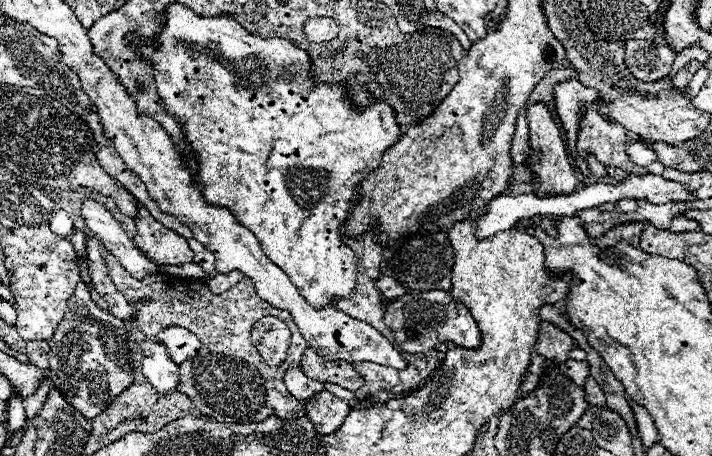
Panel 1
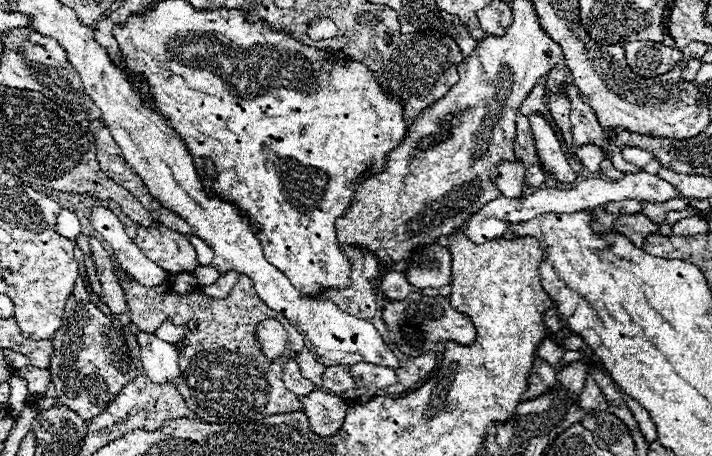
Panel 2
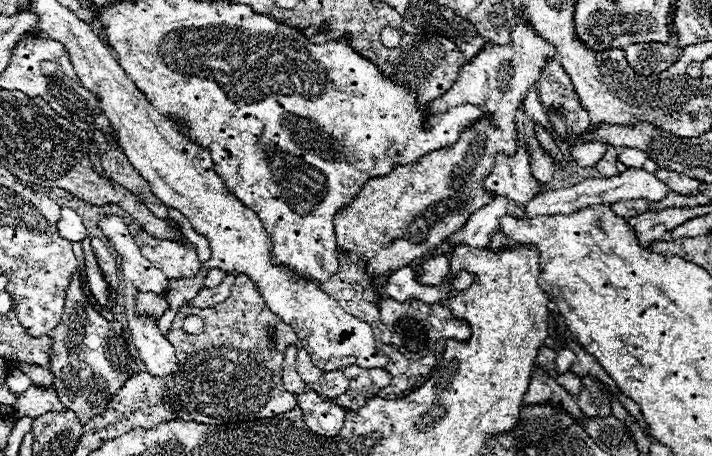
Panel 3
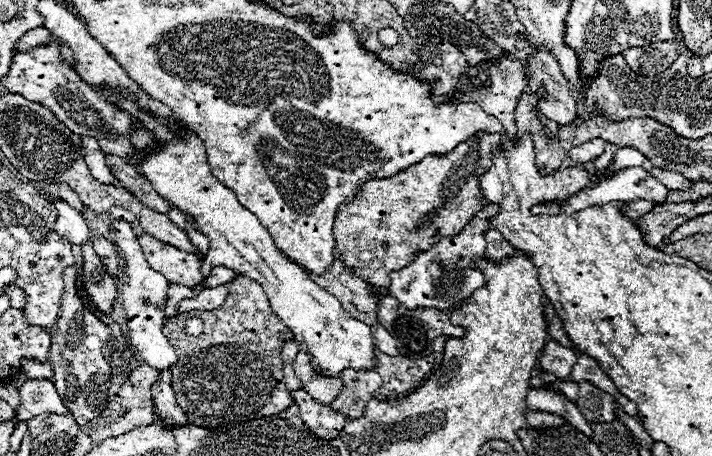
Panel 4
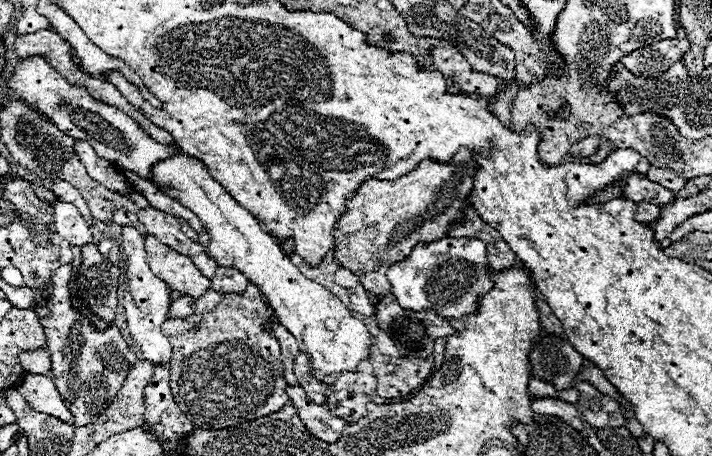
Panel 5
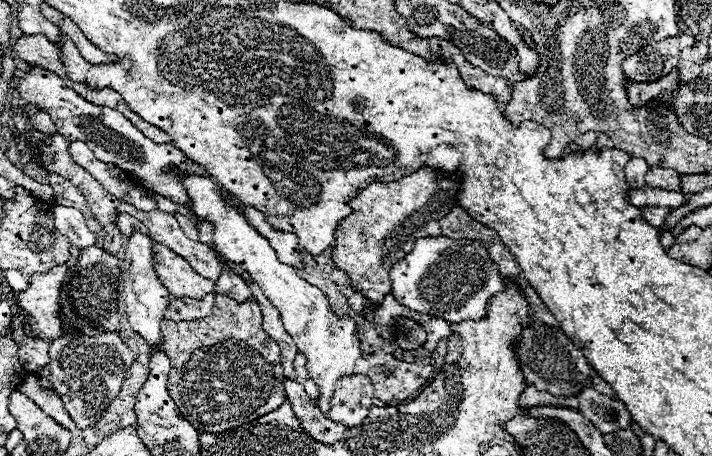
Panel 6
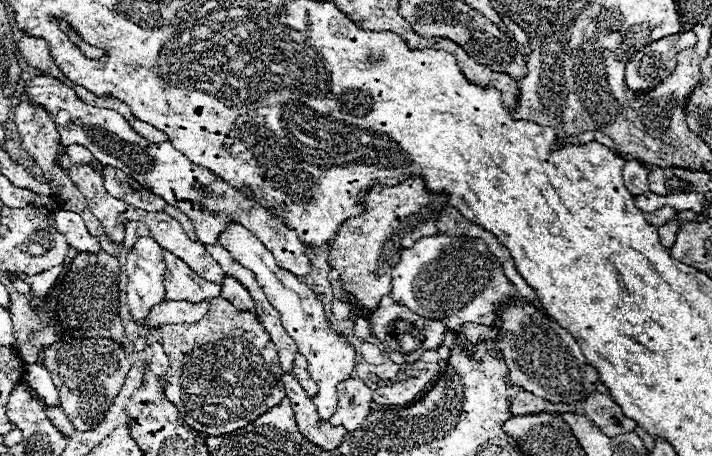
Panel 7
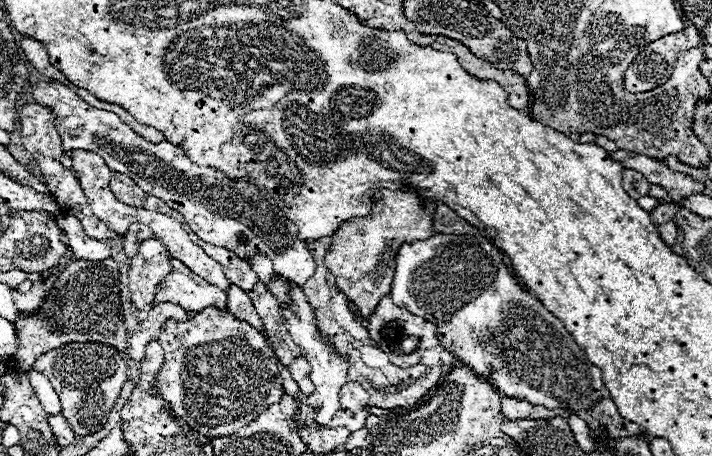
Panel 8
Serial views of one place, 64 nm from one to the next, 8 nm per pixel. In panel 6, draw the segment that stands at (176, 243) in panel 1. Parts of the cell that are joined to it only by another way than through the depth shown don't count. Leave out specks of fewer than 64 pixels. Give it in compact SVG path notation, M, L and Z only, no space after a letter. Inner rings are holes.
M154 242L152 248L154 270L174 298L204 298L204 294L214 292L214 282L202 278L182 256L158 242Z

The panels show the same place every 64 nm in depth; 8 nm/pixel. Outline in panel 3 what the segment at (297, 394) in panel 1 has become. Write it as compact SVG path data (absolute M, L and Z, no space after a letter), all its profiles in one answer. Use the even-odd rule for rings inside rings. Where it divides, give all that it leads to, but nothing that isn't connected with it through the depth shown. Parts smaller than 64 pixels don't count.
M290 346L286 350L286 356L284 356L284 374L282 374L282 380L284 380L284 388L290 390L292 394L302 394L308 390L306 382L300 378L298 370L296 370L296 348Z

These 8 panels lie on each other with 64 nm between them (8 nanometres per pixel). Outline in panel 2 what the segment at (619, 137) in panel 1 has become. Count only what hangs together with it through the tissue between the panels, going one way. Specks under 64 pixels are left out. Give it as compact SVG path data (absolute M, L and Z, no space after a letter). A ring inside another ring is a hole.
M568 86L566 94L570 94L574 112L572 112L572 130L574 130L574 144L576 146L586 146L586 144L596 144L602 148L604 158L612 160L612 166L622 172L636 172L638 168L622 158L622 148L610 140L610 134L606 128L600 126L592 106L578 96L576 86Z

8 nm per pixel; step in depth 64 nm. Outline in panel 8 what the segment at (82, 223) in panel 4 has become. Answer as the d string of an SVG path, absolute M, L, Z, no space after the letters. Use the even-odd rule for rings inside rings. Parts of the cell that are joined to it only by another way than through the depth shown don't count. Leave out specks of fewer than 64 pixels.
M64 214L64 216L58 216L56 222L58 226L62 222L62 230L68 236L68 246L78 260L104 260L110 256L110 248L104 242L84 234L84 228L76 216Z

